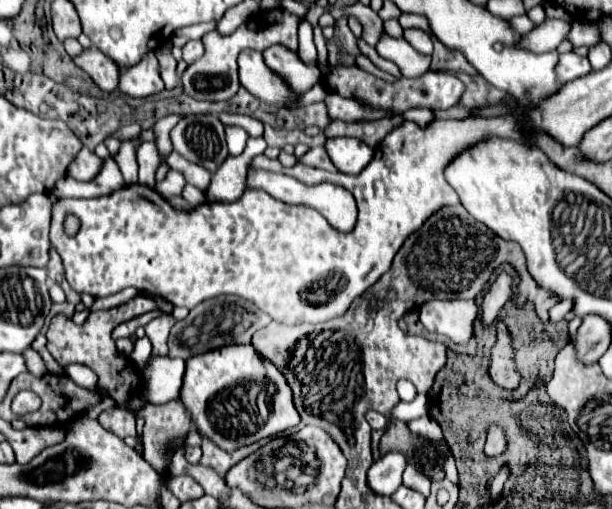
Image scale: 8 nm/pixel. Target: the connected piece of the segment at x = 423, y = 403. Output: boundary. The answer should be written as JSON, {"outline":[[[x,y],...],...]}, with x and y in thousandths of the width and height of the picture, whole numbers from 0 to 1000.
{"outline":[[[683,774],[675,790],[662,792],[654,788],[639,807],[639,817],[650,821],[662,831],[699,813],[699,780]]]}

